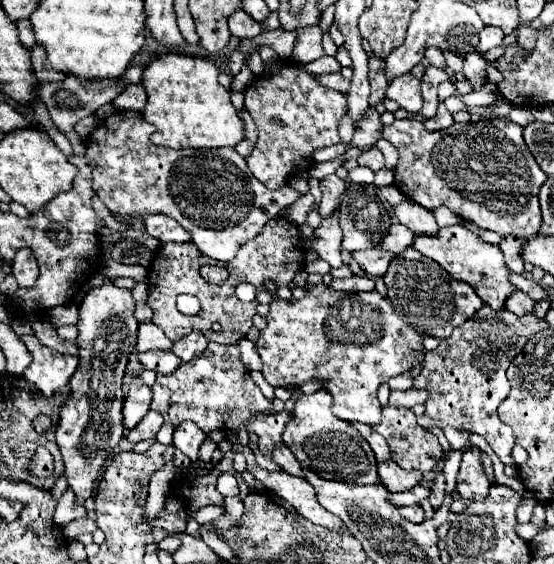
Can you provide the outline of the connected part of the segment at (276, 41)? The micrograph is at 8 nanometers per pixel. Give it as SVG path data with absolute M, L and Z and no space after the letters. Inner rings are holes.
M284 28L266 30L266 32L262 32L260 36L256 36L256 38L252 38L252 40L242 40L242 42L240 42L240 48L242 48L244 52L252 52L254 46L266 44L266 46L274 48L274 50L278 52L278 56L288 58L288 56L292 54L292 50L294 50L296 38L298 38L298 36L296 36L296 30L292 30L292 32L288 32L288 30L284 30Z

